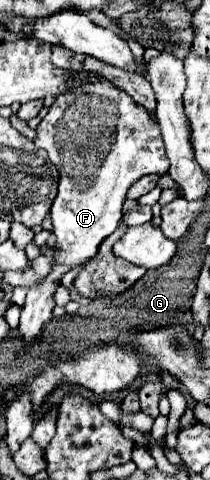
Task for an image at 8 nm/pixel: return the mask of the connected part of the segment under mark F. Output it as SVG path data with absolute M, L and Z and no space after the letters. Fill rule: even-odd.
M104 77L96 83L86 83L84 89L74 87L68 93L58 95L36 131L38 131L36 145L46 149L50 161L58 167L60 185L58 185L58 197L50 209L52 225L54 225L52 233L56 235L56 245L54 245L56 253L52 255L54 263L52 263L50 275L46 279L42 279L40 283L36 283L32 289L28 289L26 303L20 313L20 325L18 325L18 331L22 333L24 343L34 341L38 337L44 321L52 319L52 309L56 307L52 293L56 293L62 277L70 269L74 269L78 265L86 265L90 259L94 259L100 243L116 231L116 227L122 219L122 203L126 199L128 187L134 181L138 181L142 175L166 173L170 167L168 157L164 153L160 129L156 129L156 123L150 119L148 111L142 105L138 105L128 93L114 87Z

